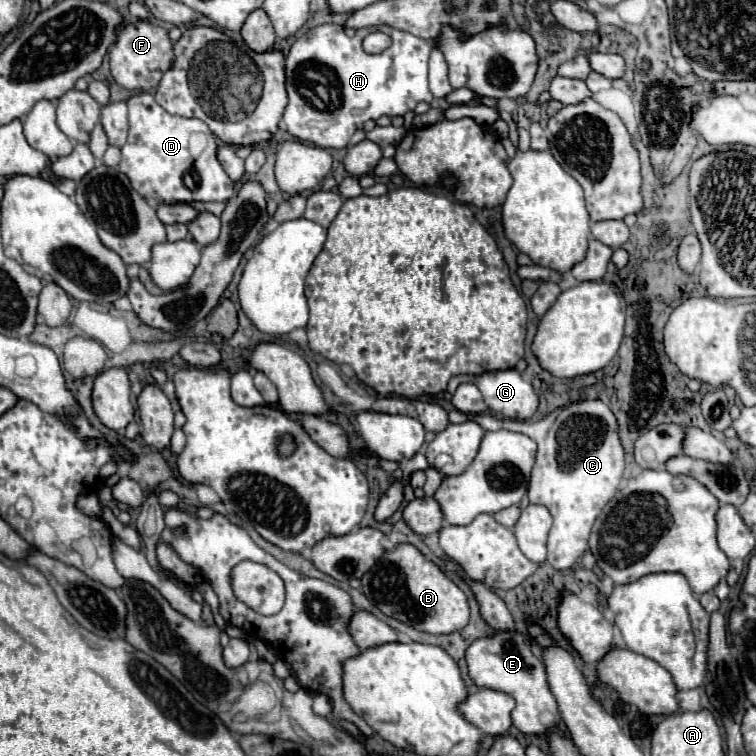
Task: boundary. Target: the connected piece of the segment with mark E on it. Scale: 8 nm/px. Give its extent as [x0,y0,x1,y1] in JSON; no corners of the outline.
[467,632,561,736]

